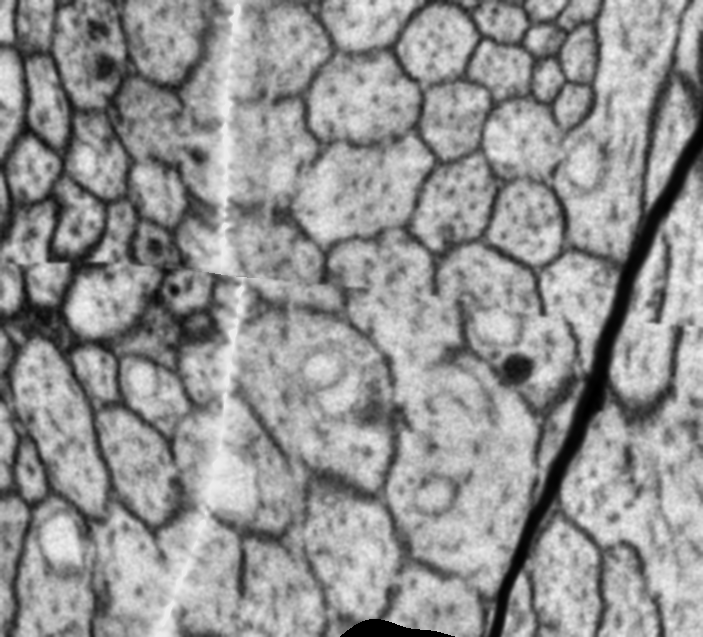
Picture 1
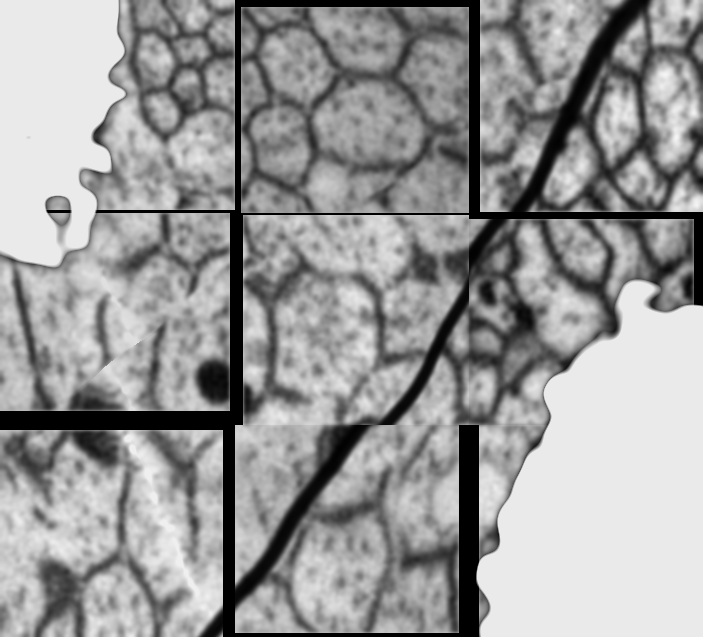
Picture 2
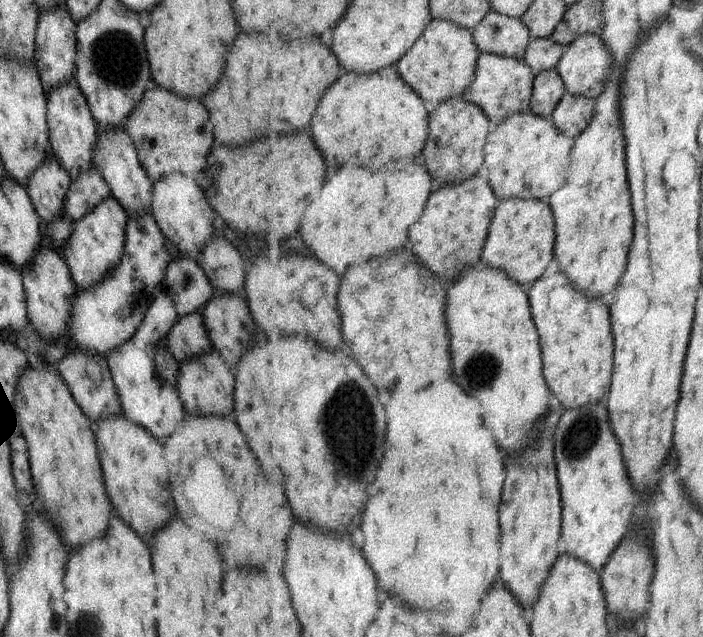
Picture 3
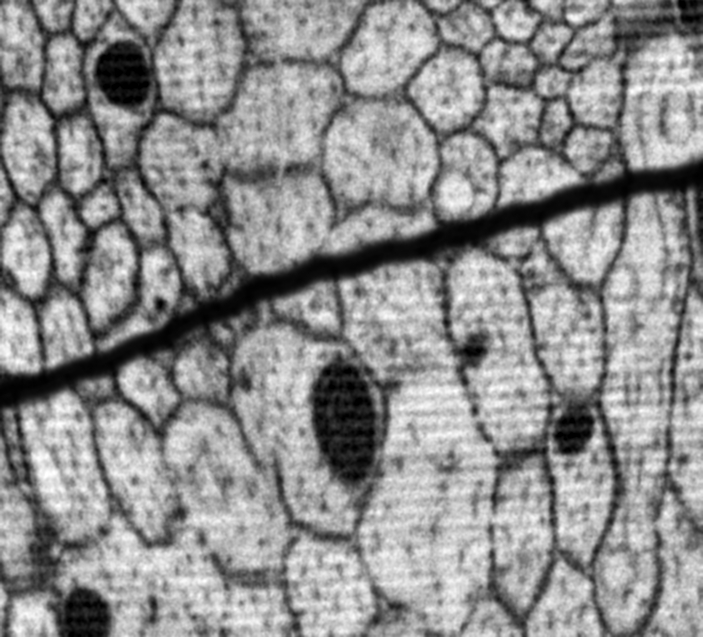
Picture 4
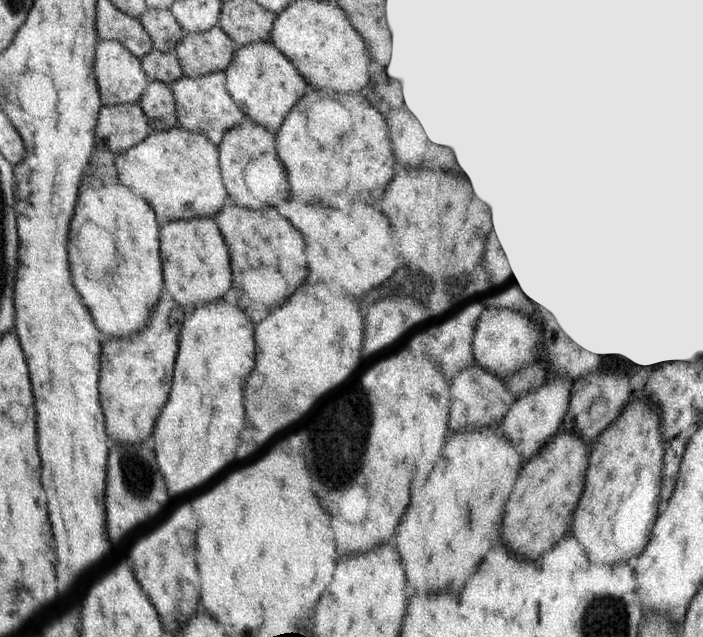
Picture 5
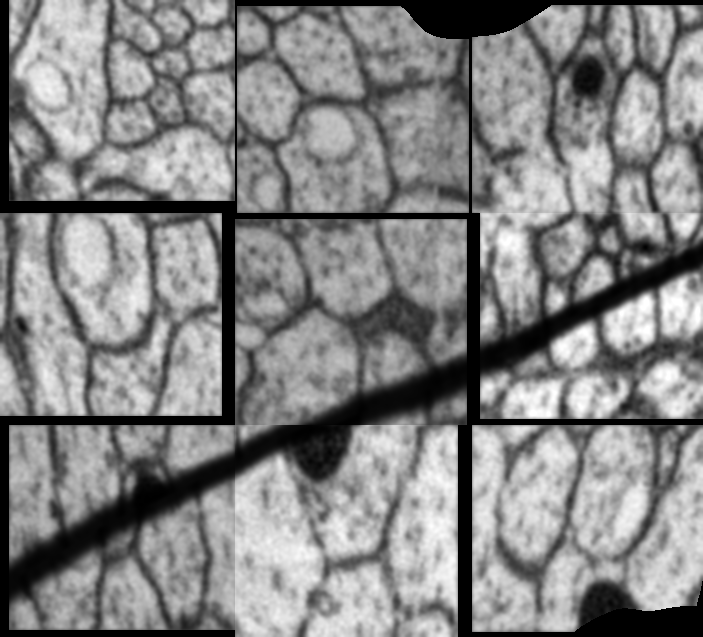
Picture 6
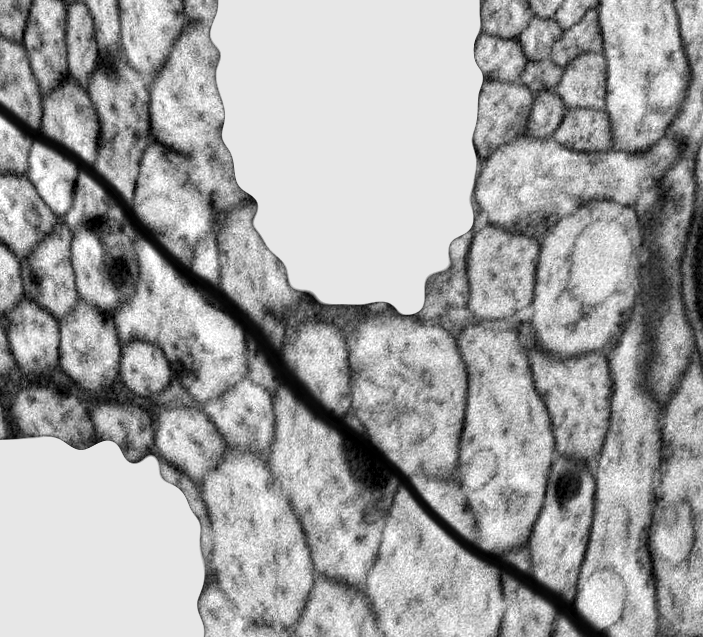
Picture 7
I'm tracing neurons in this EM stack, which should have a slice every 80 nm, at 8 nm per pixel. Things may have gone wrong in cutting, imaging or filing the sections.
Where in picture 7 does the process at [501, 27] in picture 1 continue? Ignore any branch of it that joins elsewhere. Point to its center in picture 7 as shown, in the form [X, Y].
[496, 59]

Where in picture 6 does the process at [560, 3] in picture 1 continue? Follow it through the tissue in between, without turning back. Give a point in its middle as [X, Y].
[172, 23]

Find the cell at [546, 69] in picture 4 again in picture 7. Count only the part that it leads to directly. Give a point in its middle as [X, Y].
[539, 77]

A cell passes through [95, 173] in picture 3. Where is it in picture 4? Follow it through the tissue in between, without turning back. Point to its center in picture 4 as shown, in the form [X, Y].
[100, 206]

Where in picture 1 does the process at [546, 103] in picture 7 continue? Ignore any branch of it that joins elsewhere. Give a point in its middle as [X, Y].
[550, 79]

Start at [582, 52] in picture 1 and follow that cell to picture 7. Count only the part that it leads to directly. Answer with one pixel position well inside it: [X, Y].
[585, 84]

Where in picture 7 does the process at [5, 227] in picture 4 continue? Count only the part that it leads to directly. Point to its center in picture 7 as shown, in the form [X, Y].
[47, 277]

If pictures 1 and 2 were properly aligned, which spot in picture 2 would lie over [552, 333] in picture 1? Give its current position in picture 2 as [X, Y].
[178, 342]

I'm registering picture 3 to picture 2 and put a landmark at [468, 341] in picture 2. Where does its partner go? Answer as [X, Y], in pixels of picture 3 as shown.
[218, 330]

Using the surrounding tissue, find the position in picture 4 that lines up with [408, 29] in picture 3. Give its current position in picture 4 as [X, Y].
[413, 46]

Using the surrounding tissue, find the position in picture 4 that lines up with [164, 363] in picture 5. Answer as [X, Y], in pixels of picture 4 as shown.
[540, 329]

